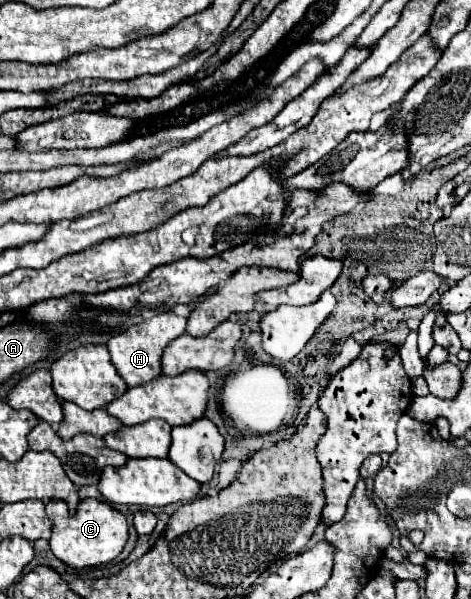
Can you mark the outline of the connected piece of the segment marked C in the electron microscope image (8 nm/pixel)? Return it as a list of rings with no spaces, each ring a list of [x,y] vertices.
[[[86,498],[80,500],[78,510],[74,516],[68,514],[68,506],[62,500],[50,500],[46,504],[46,514],[52,520],[52,536],[50,536],[50,550],[56,558],[72,568],[86,568],[86,566],[100,566],[104,562],[114,560],[126,540],[128,540],[128,524],[122,512],[112,508],[108,502]]]

